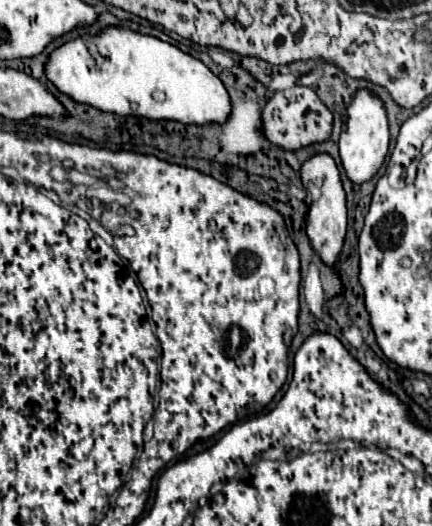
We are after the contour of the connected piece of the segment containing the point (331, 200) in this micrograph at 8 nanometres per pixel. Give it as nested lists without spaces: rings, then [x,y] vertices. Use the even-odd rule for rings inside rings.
[[[326,153],[314,155],[308,159],[302,167],[302,181],[304,185],[314,185],[318,193],[314,195],[310,189],[306,189],[306,205],[308,205],[308,215],[306,215],[306,235],[310,239],[312,249],[316,255],[322,259],[324,265],[334,267],[340,259],[342,245],[344,245],[344,235],[346,235],[346,195],[342,189],[340,173],[334,163],[334,159]]]

